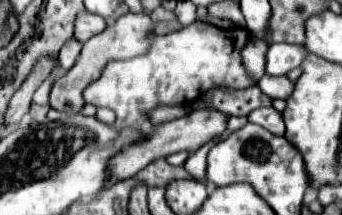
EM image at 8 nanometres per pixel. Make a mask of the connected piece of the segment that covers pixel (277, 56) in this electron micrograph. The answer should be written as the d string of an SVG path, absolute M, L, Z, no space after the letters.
M287 42L271 44L267 52L267 74L281 76L289 70L301 66L303 58L307 58L305 46L291 46Z

